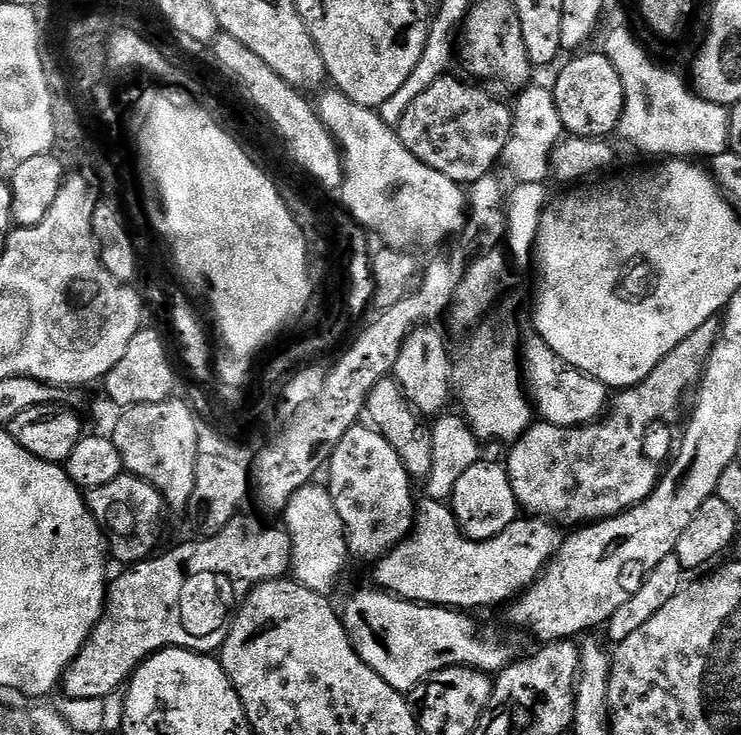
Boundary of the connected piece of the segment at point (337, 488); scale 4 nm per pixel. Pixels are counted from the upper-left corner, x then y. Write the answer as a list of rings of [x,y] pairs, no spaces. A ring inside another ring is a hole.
[[[357,422],[346,434],[342,434],[342,442],[334,446],[332,456],[326,465],[326,487],[334,498],[334,506],[338,510],[338,518],[344,527],[344,537],[348,543],[349,557],[375,562],[401,544],[412,530],[414,517],[418,511],[417,501],[412,501],[412,475],[402,466],[402,458],[398,458],[398,450],[382,438],[378,429],[364,422]]]

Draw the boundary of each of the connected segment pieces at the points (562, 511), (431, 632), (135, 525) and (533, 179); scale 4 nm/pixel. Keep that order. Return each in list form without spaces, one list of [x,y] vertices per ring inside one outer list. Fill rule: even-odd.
[[[716,318],[700,326],[694,334],[675,347],[641,384],[617,391],[606,415],[597,422],[579,428],[563,428],[536,422],[525,430],[520,439],[511,445],[512,453],[506,459],[510,486],[514,490],[517,505],[523,511],[525,508],[529,517],[546,520],[557,526],[583,526],[589,522],[607,520],[609,516],[617,516],[619,512],[628,512],[642,503],[655,491],[662,477],[658,465],[645,456],[643,439],[646,430],[652,424],[667,421],[671,412],[679,410],[684,395],[688,391],[689,395],[699,385],[709,355],[720,337],[720,326],[721,321]]]
[[[369,586],[365,592],[356,592],[348,600],[348,605],[342,608],[344,628],[348,631],[350,642],[354,650],[387,682],[395,692],[401,694],[411,693],[424,680],[430,679],[447,668],[476,668],[479,672],[499,674],[513,663],[512,648],[496,638],[488,638],[476,629],[476,624],[471,620],[471,615],[451,608],[438,608],[431,604],[416,604],[412,600],[402,600],[393,596],[391,592],[377,590]]]
[[[121,474],[106,486],[91,489],[86,496],[88,509],[98,522],[106,541],[107,551],[120,566],[135,566],[149,559],[161,547],[160,535],[164,532],[164,512],[166,505],[158,490],[142,478],[131,474]]]
[[[536,84],[524,88],[519,96],[517,104],[514,104],[510,141],[503,151],[501,163],[510,168],[517,183],[545,183],[551,175],[552,152],[564,136],[557,102],[549,87]]]

